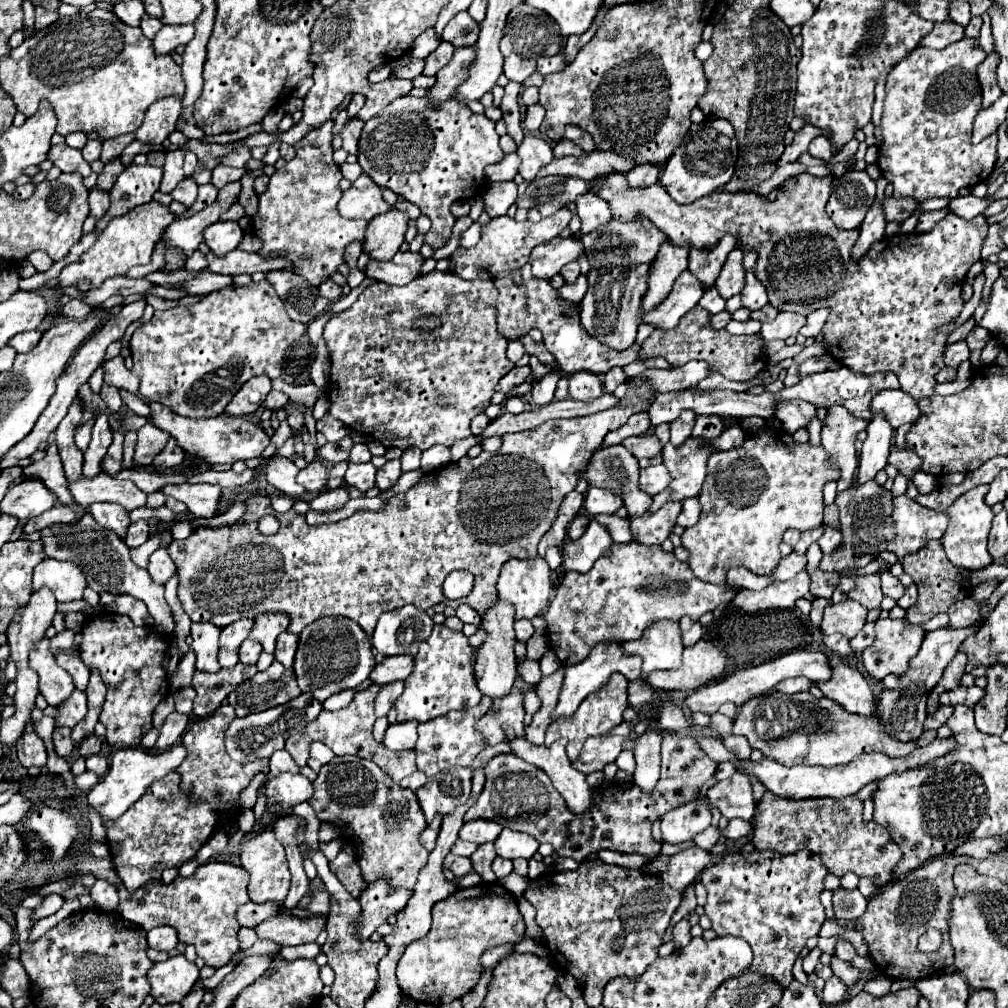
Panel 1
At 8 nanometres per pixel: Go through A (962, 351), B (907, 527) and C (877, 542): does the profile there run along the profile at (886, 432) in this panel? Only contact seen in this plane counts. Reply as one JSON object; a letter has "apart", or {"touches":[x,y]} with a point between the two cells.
{"A":"apart","B":"apart","C":{"touches":[865,482]}}

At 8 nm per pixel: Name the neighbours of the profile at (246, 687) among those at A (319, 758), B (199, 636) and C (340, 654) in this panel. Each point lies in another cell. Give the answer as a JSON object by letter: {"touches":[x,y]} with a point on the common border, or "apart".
{"A":"apart","B":"apart","C":{"touches":[296,680]}}

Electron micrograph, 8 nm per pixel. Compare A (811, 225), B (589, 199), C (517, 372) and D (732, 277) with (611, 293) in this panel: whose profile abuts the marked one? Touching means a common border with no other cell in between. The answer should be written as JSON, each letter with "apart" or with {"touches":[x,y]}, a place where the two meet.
{"A":{"touches":[647,219]},"B":{"touches":[597,229]},"C":"apart","D":"apart"}

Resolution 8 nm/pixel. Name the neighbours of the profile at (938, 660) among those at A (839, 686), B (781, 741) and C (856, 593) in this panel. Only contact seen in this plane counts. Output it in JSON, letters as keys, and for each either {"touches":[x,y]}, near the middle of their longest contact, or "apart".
{"A":{"touches":[876,704]},"B":{"touches":[892,733]},"C":"apart"}

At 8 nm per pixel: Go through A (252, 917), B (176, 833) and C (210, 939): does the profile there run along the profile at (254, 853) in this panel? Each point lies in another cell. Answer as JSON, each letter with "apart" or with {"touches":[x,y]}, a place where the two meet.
{"A":{"touches":[266,901]},"B":"apart","C":{"touches":[247,882]}}

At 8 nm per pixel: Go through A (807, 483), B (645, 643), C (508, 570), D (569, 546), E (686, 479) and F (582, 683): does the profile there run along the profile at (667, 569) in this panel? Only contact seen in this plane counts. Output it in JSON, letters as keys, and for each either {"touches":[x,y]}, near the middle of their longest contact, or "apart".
{"A":{"touches":[702,579]},"B":{"touches":[647,628]},"C":{"touches":[550,600]},"D":{"touches":[592,565]},"E":"apart","F":{"touches":[589,653]}}

